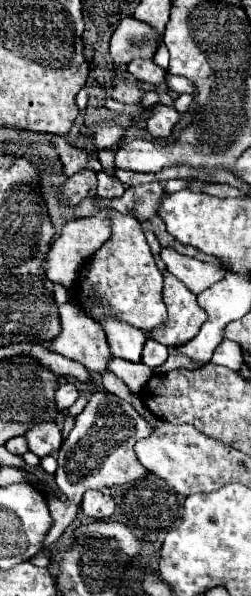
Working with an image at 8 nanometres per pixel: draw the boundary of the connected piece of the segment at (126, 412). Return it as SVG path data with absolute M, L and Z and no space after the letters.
M90 398L86 408L76 416L76 424L70 436L62 442L58 450L58 470L56 470L56 484L66 494L68 502L58 497L47 495L49 511L52 517L52 528L42 542L42 548L48 550L66 526L76 517L76 508L82 502L82 494L90 488L102 490L108 486L126 484L146 476L146 468L138 462L134 454L136 440L150 436L152 426L134 410L134 406L124 398Z

